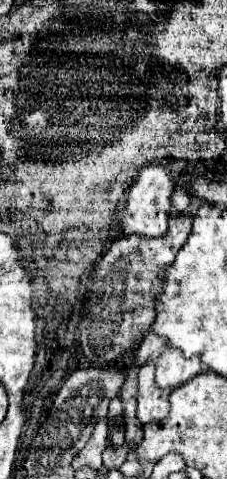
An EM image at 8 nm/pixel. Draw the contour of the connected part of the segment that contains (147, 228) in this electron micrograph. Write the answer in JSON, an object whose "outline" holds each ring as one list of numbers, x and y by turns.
{"outline":[[149,165,139,171,139,177,133,181,131,189,127,191,125,209,117,221,121,235,145,235,145,237,159,237,167,231,167,213,171,211,169,195,175,183,169,171,161,165]]}

